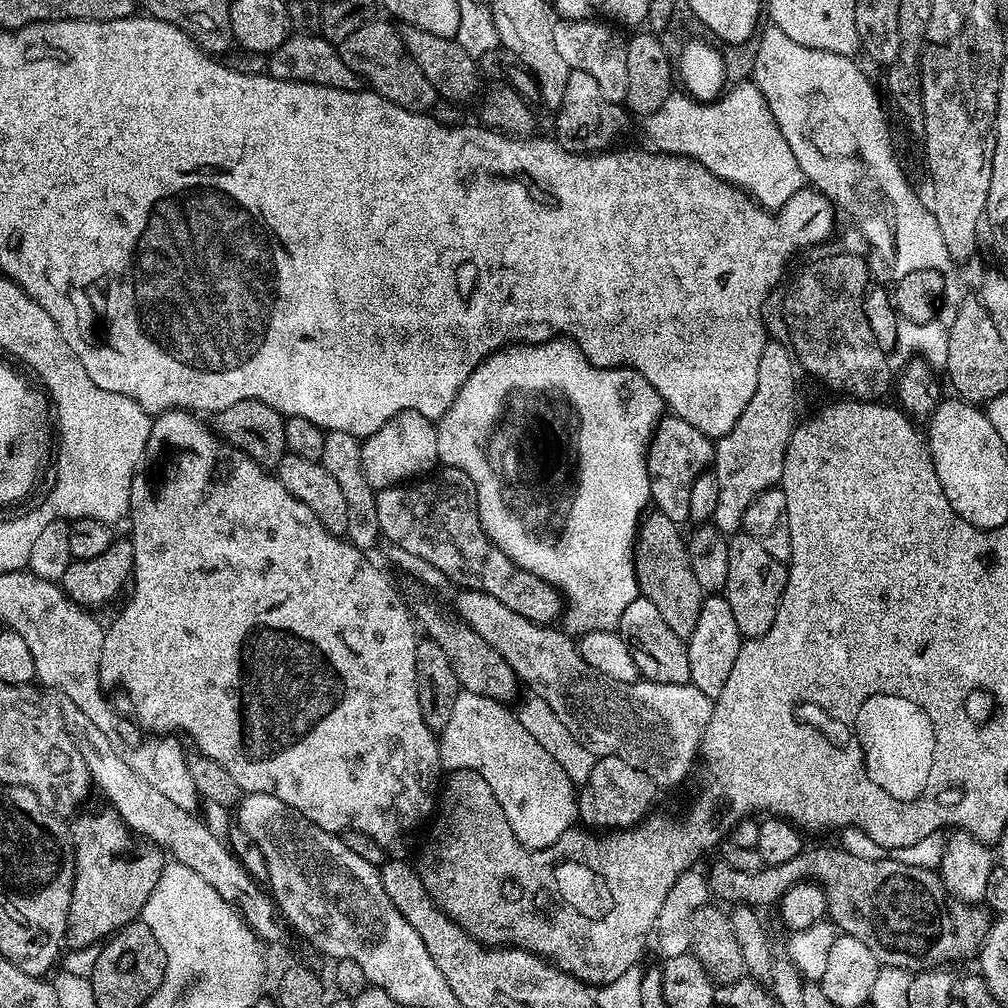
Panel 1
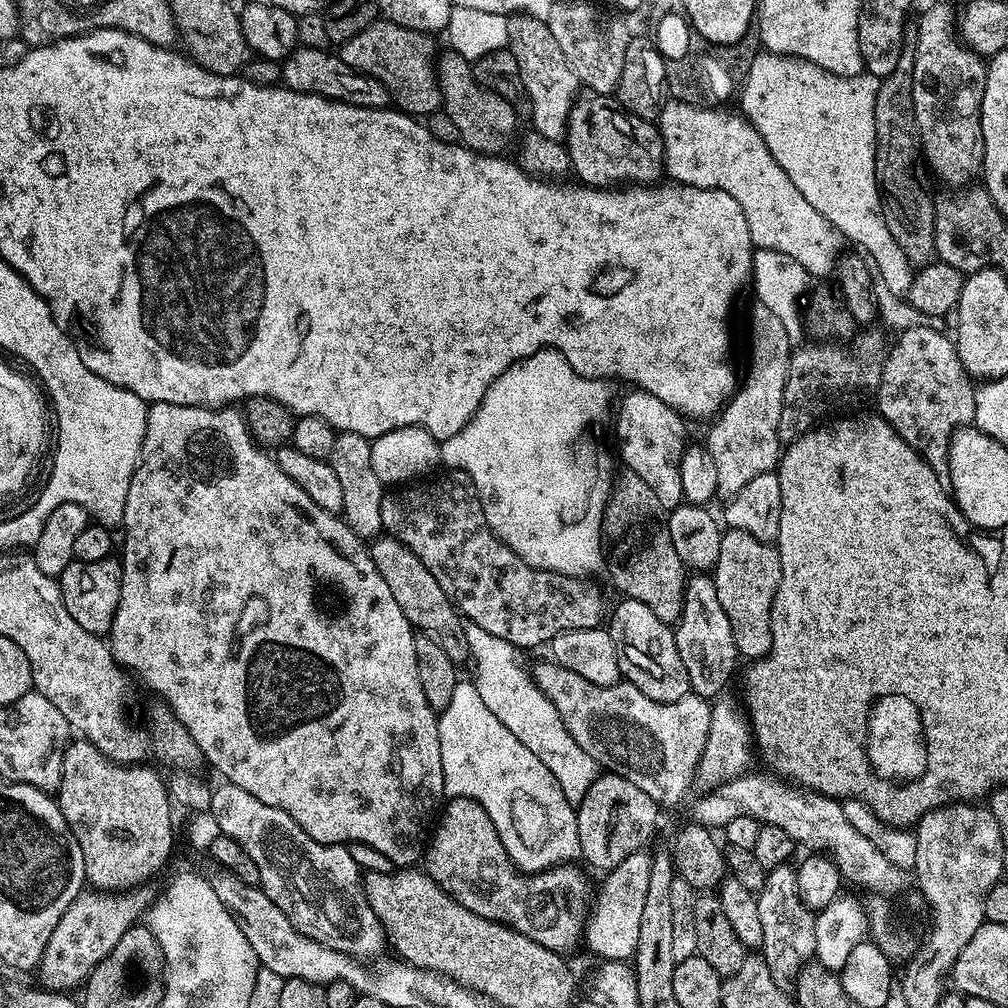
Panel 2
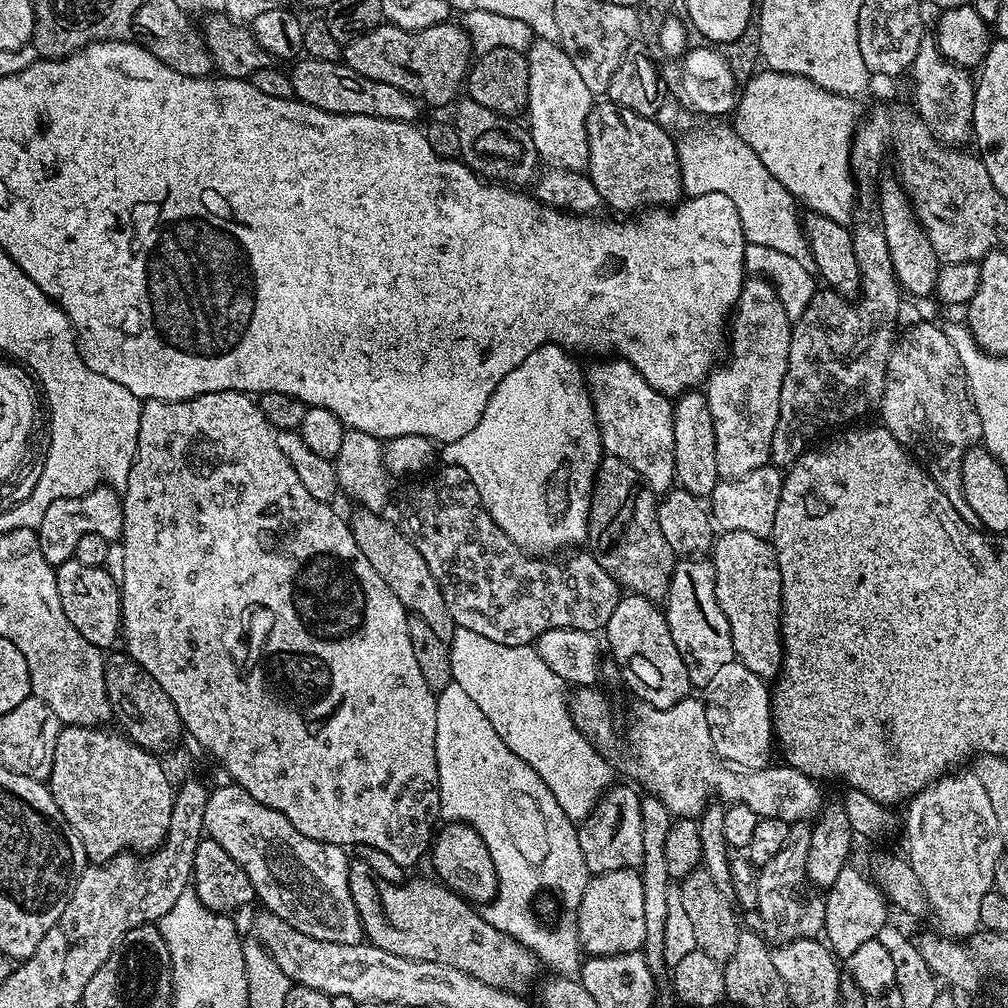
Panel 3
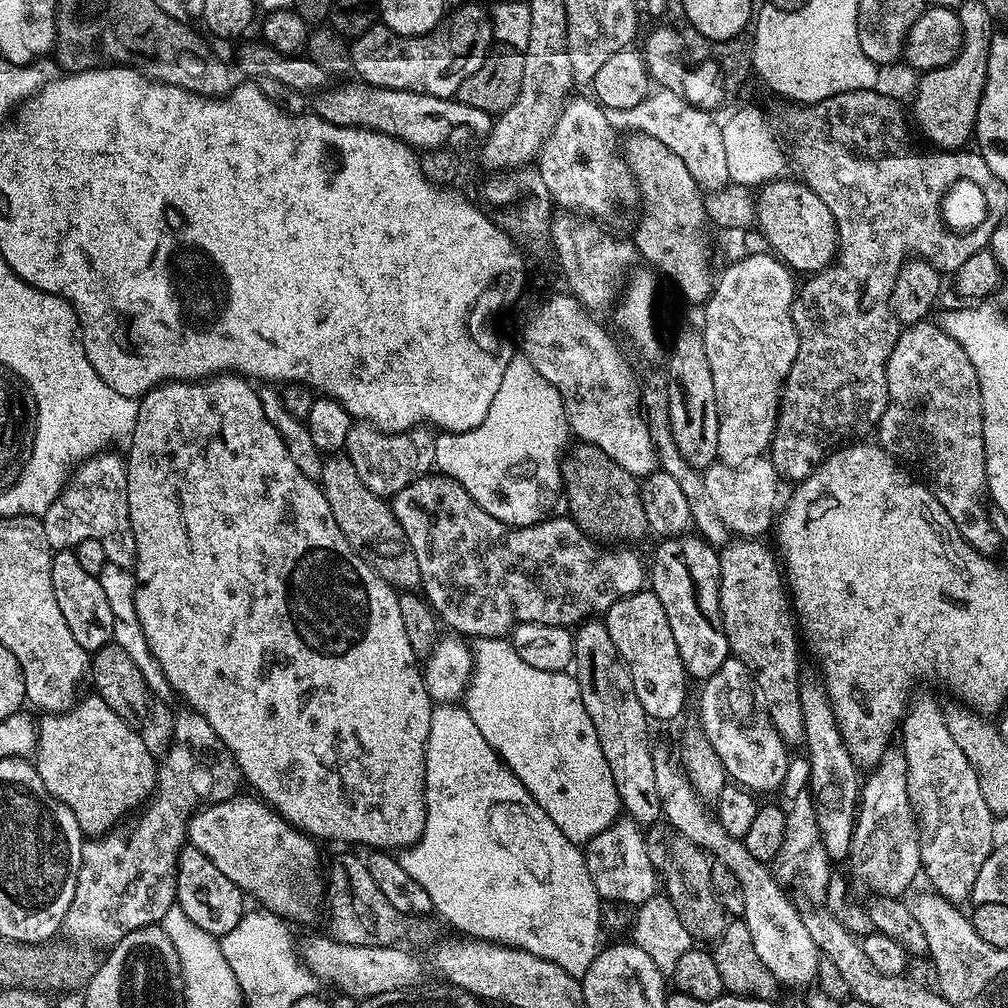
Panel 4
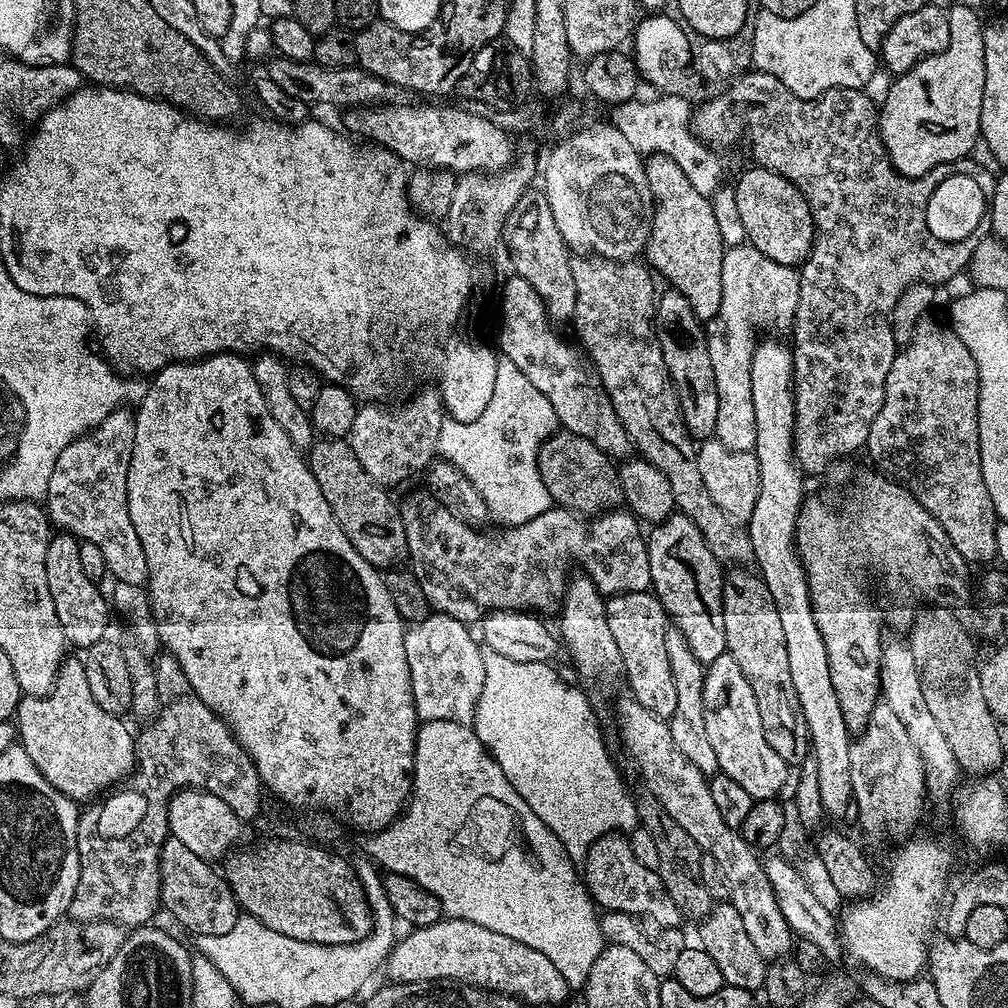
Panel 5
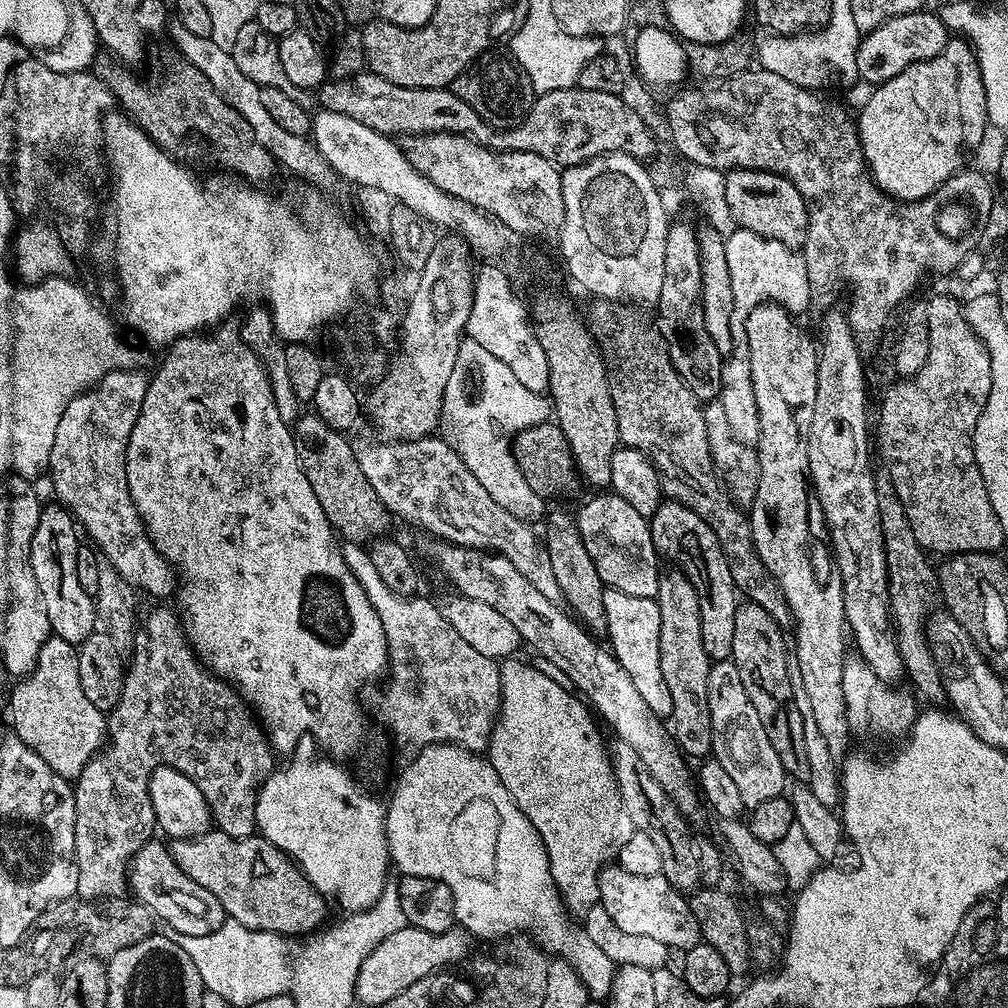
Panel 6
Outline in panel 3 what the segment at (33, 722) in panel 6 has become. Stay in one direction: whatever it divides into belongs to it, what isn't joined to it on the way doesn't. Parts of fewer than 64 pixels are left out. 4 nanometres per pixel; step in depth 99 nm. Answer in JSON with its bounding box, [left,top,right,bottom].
[50,724,174,864]

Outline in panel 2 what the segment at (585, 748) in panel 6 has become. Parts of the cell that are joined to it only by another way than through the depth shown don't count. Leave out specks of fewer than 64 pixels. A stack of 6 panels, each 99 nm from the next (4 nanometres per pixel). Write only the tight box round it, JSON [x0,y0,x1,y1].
[464,620,601,804]

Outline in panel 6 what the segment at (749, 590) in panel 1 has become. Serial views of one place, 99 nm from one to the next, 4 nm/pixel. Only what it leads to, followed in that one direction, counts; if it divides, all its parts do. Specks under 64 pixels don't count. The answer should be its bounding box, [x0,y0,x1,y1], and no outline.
[730,603,810,782]

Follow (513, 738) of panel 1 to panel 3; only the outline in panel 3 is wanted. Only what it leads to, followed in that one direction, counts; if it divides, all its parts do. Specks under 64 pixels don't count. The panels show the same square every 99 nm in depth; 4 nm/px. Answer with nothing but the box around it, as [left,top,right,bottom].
[436,683,590,974]

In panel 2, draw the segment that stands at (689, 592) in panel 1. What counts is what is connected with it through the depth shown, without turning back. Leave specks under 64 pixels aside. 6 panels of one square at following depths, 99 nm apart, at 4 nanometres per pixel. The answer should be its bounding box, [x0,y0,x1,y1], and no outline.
[603,474,686,625]

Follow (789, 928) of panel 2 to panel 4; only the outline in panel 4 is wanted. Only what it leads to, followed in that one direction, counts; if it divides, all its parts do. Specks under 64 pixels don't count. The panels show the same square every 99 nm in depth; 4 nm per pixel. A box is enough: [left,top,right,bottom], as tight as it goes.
[770,791,834,906]

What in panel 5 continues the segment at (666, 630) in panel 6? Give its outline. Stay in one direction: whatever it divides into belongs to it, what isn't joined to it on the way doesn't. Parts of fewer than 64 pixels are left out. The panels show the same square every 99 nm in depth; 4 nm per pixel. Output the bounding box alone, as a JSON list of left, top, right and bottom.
[666,630,720,778]

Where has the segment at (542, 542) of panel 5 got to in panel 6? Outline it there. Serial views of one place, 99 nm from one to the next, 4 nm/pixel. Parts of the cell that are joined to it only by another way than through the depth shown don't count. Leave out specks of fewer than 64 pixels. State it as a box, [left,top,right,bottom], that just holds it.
[575,494,662,598]

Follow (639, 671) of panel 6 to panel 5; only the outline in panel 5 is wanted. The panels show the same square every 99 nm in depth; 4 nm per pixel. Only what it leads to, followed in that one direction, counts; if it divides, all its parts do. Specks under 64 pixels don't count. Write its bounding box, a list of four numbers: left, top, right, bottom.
[606,591,676,716]

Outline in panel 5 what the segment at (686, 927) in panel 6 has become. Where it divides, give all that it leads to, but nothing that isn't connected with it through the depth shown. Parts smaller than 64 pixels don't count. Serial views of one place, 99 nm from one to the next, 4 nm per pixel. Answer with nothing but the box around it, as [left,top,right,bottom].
[582,834,681,928]

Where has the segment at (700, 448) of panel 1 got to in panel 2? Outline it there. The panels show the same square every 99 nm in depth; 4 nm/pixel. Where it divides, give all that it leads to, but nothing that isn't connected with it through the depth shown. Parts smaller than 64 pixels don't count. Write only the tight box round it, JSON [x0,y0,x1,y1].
[614,390,690,510]

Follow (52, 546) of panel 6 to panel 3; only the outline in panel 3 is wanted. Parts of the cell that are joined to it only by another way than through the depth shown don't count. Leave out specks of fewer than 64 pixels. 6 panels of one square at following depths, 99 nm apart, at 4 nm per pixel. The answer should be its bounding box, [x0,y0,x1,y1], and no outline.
[56,558,121,650]

